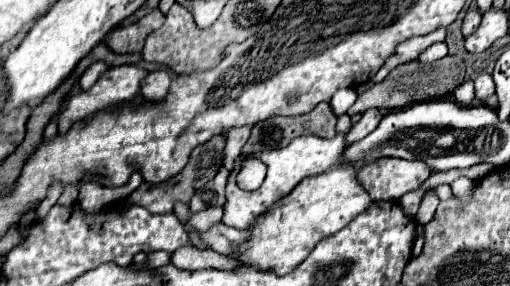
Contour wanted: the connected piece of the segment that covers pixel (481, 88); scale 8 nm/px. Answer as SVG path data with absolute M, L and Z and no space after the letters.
M480 73L474 83L476 83L476 97L478 99L486 99L494 93L494 81L492 81L490 73Z

